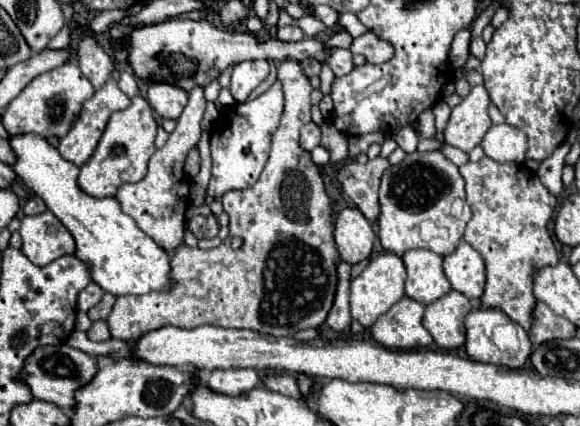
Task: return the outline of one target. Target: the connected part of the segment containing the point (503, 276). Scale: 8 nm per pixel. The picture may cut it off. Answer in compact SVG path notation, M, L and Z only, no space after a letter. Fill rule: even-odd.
M483 157L477 163L471 163L471 161L465 163L463 167L459 167L459 171L461 171L461 177L465 179L467 204L473 211L473 217L465 229L465 241L481 253L487 267L487 283L479 299L479 307L501 309L525 331L529 331L533 325L533 309L537 305L537 299L533 297L533 277L537 275L537 269L559 263L555 245L547 231L547 223L553 215L557 199L547 191L547 187L539 181L539 177L533 171L525 169L525 165L519 165L519 163L497 163L489 157Z

